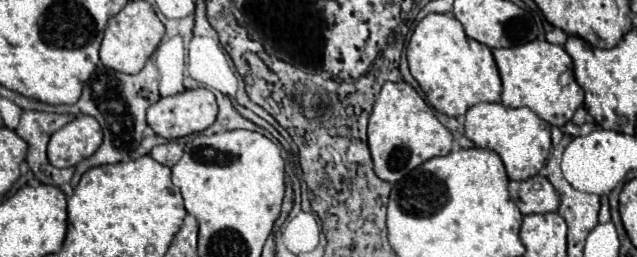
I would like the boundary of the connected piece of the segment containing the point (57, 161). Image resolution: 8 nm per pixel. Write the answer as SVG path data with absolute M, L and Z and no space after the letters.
M78 116L56 130L48 142L48 160L56 168L76 166L102 144L102 128L92 116Z

